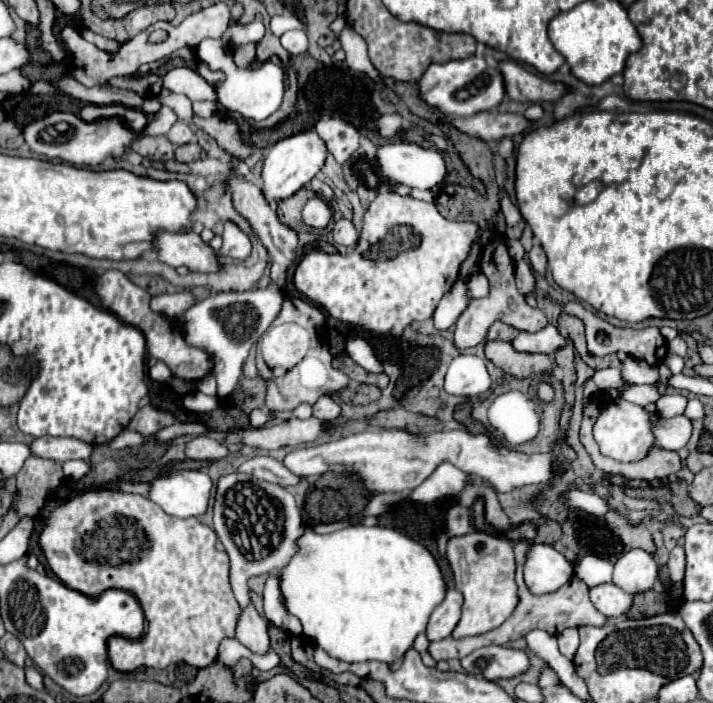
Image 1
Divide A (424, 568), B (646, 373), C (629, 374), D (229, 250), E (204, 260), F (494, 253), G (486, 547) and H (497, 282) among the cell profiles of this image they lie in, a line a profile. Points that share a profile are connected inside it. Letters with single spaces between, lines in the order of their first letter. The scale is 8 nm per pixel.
A
B C
D
E
F H
G

